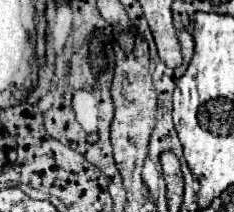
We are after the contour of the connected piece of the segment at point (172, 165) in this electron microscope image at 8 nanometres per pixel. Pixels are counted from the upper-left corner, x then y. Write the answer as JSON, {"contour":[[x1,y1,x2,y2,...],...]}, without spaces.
{"contour":[[173,152,161,154,161,166,163,166,163,178,183,178,179,176,179,162,173,156]]}

